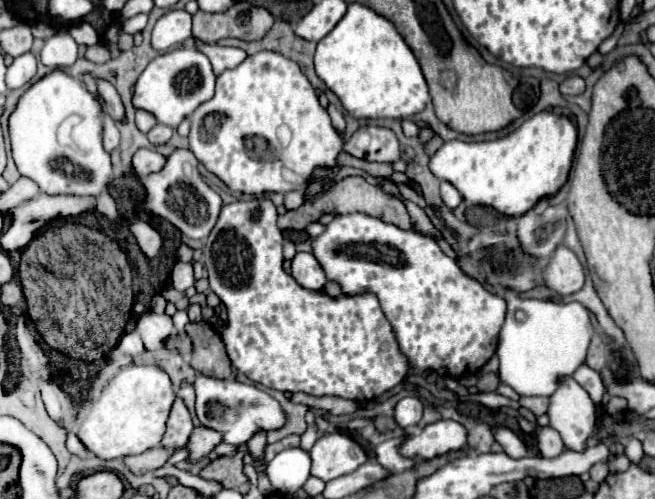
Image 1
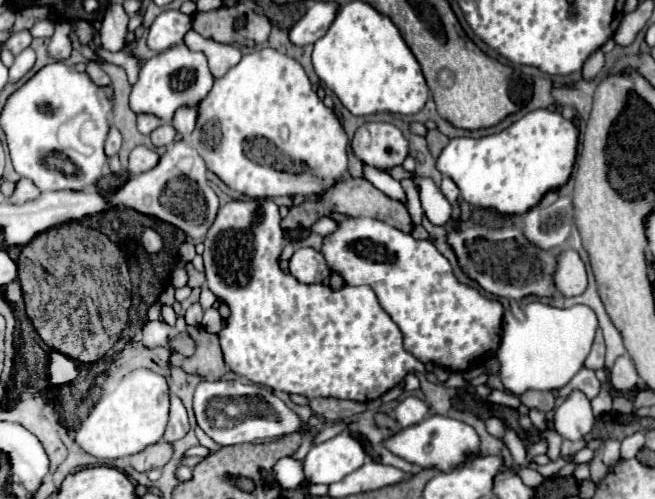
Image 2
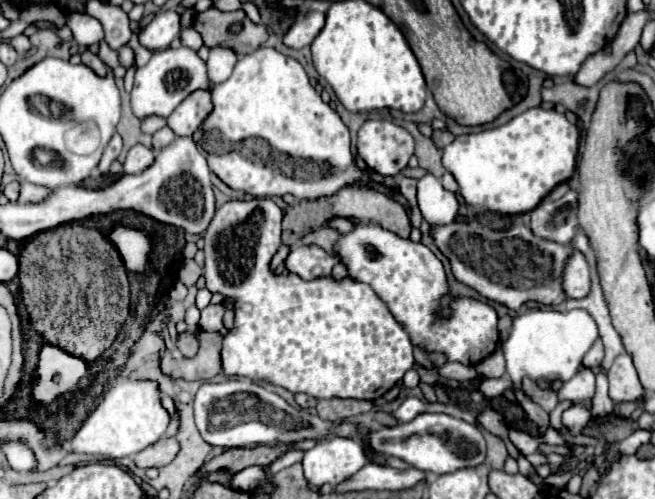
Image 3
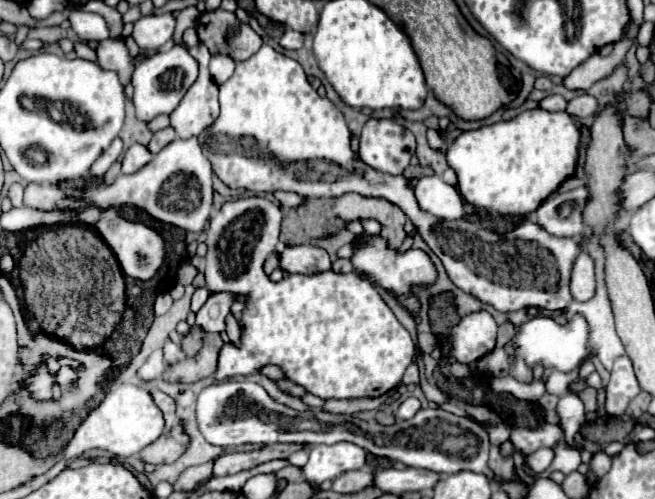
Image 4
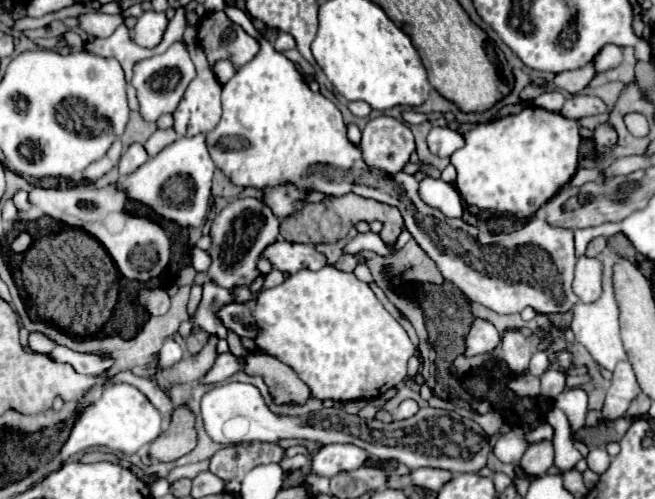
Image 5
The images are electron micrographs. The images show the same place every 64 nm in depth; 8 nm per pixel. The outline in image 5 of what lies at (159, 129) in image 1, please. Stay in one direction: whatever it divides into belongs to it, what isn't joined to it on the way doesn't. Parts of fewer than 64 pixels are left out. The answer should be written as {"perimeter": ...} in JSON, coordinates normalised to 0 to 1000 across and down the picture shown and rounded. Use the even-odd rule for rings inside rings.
{"perimeter":[[[256,257],[256,261],[238,261],[226,285],[220,289],[226,313],[238,313],[244,301],[250,301],[256,289],[263,289],[266,281],[272,277],[272,269],[266,265],[266,257]]]}

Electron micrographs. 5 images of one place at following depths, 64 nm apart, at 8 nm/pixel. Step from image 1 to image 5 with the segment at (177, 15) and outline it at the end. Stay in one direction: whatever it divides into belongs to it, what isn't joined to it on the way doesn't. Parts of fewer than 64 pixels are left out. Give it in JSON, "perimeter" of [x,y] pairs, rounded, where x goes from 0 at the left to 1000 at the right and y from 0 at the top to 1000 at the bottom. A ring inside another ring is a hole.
{"perimeter":[[[220,24],[202,56],[202,80],[220,96],[238,96],[247,84],[256,36],[250,24]]]}

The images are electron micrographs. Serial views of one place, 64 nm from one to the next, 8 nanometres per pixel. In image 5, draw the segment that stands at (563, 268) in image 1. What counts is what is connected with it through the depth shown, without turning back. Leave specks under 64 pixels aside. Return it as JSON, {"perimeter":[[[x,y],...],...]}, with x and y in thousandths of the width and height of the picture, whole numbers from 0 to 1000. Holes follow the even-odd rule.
{"perimeter":[[[885,513],[876,541],[873,581],[885,605],[907,605],[919,585],[919,529],[910,517]]]}

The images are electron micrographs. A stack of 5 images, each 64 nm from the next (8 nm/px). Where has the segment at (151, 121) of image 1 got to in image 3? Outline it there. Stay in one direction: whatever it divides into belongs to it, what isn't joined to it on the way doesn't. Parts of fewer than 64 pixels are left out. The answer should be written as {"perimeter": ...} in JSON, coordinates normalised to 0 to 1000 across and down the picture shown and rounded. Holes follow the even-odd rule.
{"perimeter":[[[226,232],[226,236],[220,236],[217,240],[217,265],[223,265],[223,269],[235,269],[238,261],[244,261],[244,257],[250,257],[253,253],[253,240],[250,236],[244,236],[244,232]]]}

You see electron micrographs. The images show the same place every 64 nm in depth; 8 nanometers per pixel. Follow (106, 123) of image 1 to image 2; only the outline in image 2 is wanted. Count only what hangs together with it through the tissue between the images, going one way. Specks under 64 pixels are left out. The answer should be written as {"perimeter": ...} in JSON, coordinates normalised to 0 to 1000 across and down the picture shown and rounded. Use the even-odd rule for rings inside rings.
{"perimeter":[[[171,248],[171,253],[168,253],[168,265],[165,265],[165,277],[162,277],[162,289],[159,289],[159,297],[162,297],[162,313],[168,317],[168,313],[180,309],[183,289],[186,289],[186,273],[183,273],[180,257]]]}

